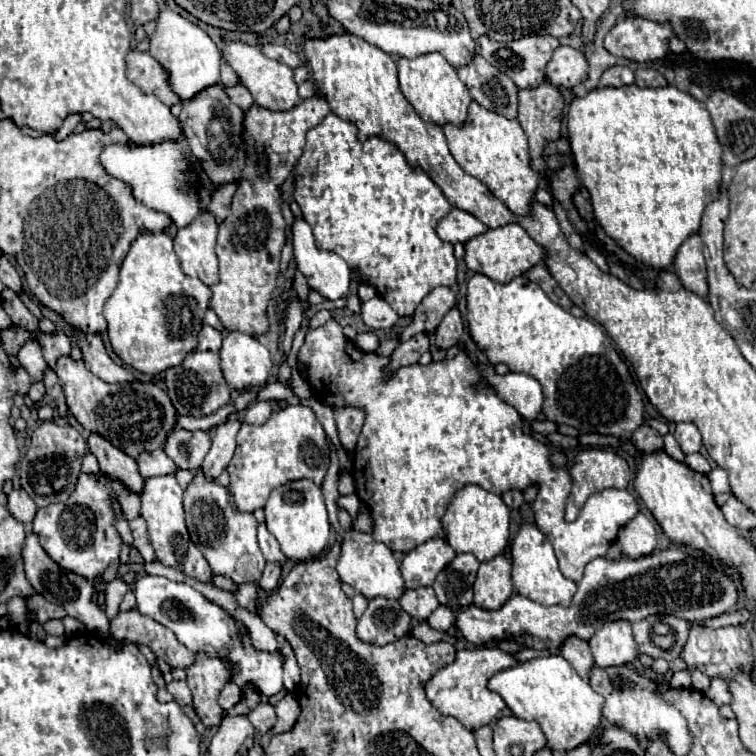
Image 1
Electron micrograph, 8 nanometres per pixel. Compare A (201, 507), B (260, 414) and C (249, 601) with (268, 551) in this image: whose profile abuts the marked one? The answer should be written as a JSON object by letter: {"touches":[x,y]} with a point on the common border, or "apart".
{"A":{"touches":[258,544]},"B":"apart","C":"apart"}

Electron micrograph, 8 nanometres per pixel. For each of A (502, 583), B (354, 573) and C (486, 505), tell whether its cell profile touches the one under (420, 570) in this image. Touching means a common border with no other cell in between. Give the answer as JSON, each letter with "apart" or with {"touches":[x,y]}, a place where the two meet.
{"A":"apart","B":{"touches":[401,574]},"C":{"touches":[450,545]}}

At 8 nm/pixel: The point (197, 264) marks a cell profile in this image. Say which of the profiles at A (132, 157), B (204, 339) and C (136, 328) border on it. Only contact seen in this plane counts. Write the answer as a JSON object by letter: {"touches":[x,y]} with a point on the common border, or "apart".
{"A":{"touches":[191,221]},"B":"apart","C":{"touches":[182,268]}}

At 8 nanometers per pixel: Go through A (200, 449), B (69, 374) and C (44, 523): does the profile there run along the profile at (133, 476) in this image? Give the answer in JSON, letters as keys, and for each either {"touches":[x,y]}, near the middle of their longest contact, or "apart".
{"A":"apart","B":{"touches":[112,443]},"C":{"touches":[120,479]}}

